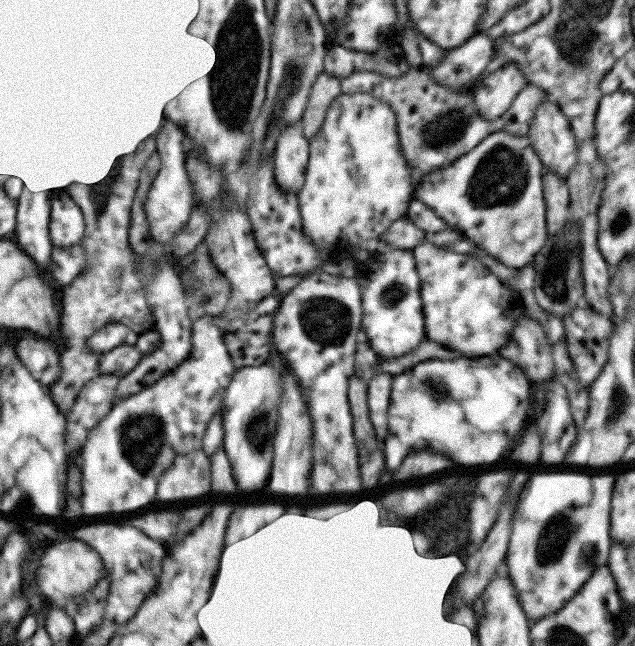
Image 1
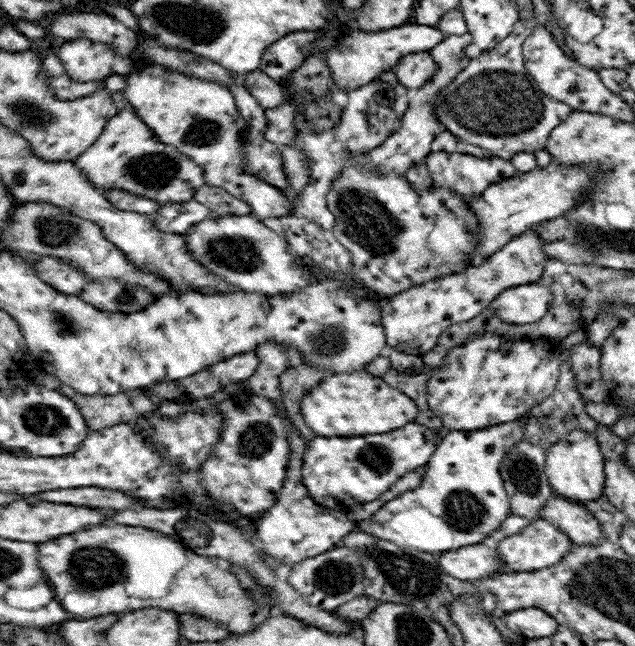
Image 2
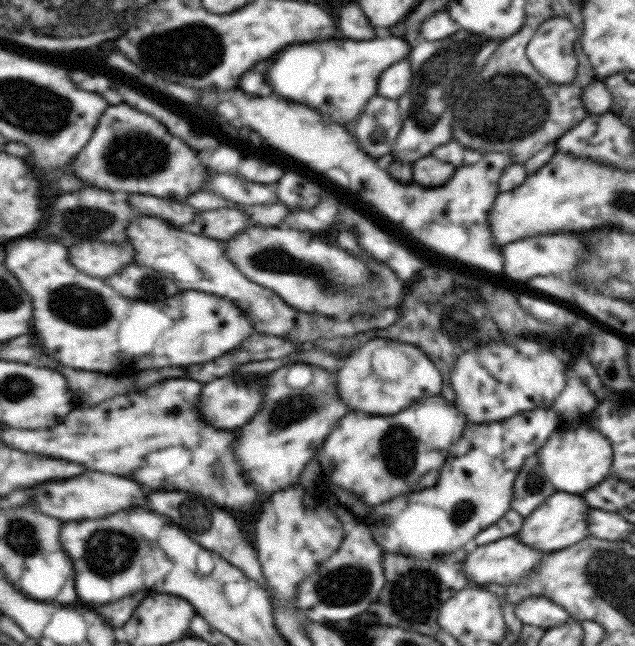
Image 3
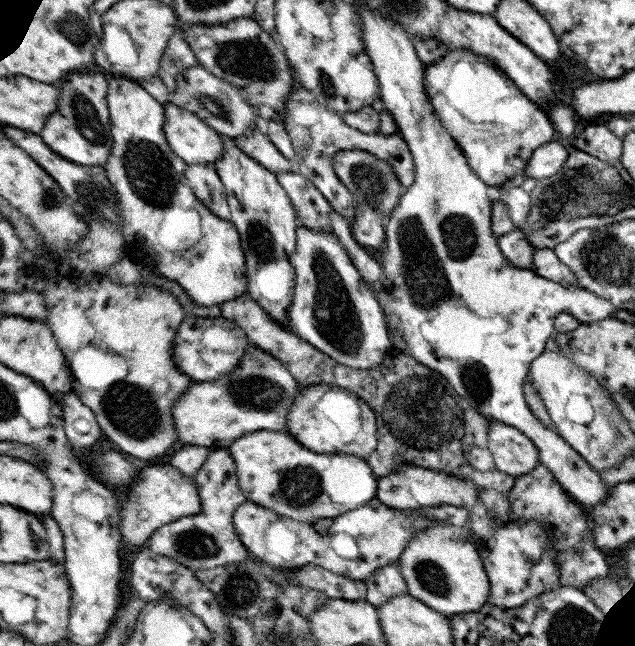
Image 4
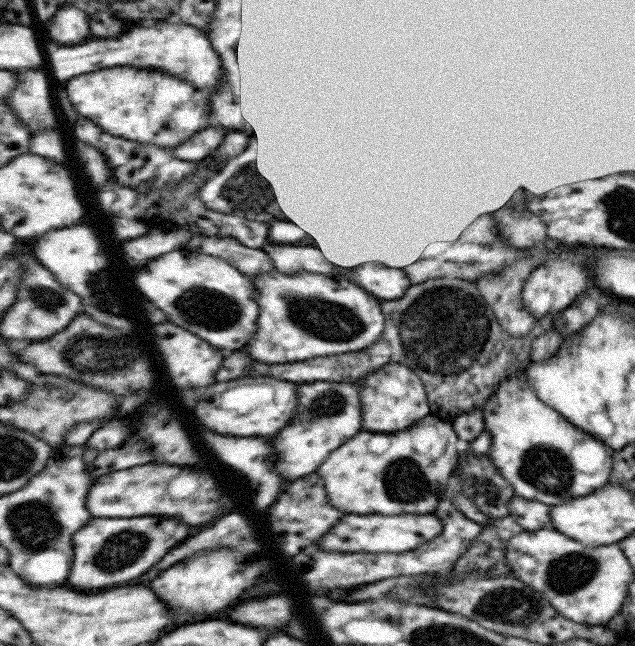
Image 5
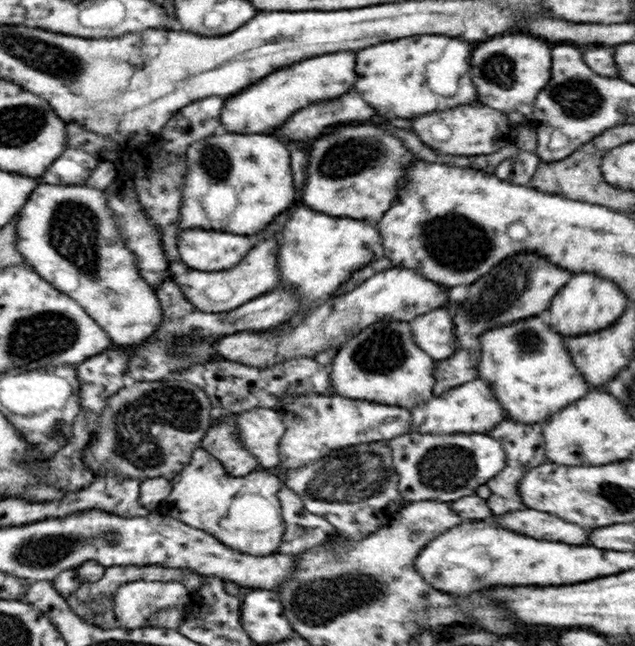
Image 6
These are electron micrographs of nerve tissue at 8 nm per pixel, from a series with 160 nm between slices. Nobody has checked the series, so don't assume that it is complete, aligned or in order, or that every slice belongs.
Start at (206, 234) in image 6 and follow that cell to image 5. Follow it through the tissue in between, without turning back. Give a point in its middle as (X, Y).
(396, 397)

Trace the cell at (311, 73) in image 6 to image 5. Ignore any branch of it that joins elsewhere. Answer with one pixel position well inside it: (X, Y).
(374, 534)

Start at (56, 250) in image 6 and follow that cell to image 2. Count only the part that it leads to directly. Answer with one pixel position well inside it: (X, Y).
(575, 466)

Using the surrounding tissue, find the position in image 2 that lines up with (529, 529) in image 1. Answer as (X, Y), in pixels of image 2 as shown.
(100, 540)

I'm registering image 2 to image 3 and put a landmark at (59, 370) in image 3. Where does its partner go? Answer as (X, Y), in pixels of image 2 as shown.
(70, 396)

